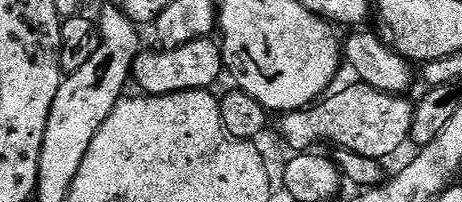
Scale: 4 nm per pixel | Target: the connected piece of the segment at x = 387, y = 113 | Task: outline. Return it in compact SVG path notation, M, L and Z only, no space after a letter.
M361 82L338 91L333 91L318 103L303 110L293 111L291 114L283 115L282 125L278 130L281 136L288 142L291 153L307 153L315 149L316 144L322 142L332 142L335 147L342 150L357 152L360 156L370 156L377 160L392 155L400 149L402 144L406 144L409 139L411 122L413 121L415 105L408 98L401 95L382 93L378 89L370 88Z

